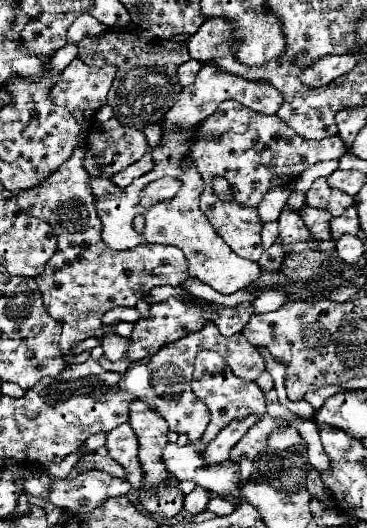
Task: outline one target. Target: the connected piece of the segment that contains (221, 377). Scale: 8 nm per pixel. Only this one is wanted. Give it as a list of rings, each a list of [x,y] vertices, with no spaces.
[[[199,352],[197,360],[195,360],[195,372],[193,372],[193,392],[199,396],[199,400],[203,400],[211,412],[211,422],[201,438],[201,442],[211,442],[233,418],[245,418],[249,414],[257,414],[257,416],[265,416],[265,396],[261,392],[261,388],[253,382],[241,380],[237,378],[231,368],[227,366],[227,362],[223,360],[223,356],[219,356],[217,352]]]

